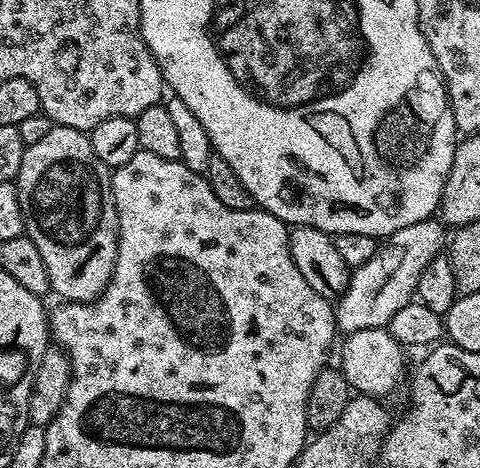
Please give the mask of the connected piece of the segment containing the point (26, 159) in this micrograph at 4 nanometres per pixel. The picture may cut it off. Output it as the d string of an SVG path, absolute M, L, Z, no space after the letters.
M53 126L49 130L49 134L45 134L45 138L41 138L41 142L33 142L23 149L21 170L17 177L17 187L21 198L21 214L23 215L23 230L33 242L33 246L37 246L37 254L41 254L41 262L45 262L45 274L49 274L51 292L54 295L59 295L60 301L89 304L107 289L107 284L111 280L111 275L115 269L115 259L119 253L119 215L115 209L115 199L111 189L111 174L112 169L104 166L101 158L97 158L97 154L93 154L90 135L85 132L78 132L75 128Z

